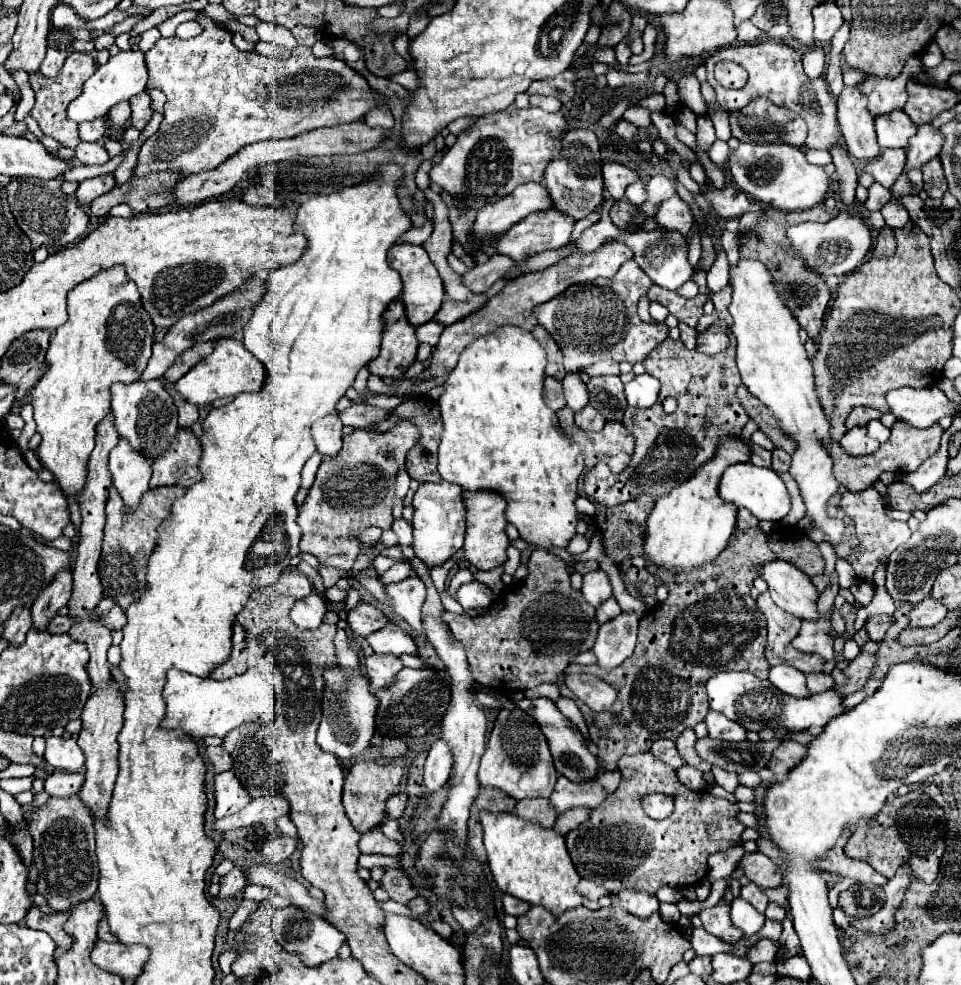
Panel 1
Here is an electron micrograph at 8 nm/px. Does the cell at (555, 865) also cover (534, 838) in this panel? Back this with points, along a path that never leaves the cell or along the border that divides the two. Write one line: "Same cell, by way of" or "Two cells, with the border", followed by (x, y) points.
Same cell, by way of (543, 852)

